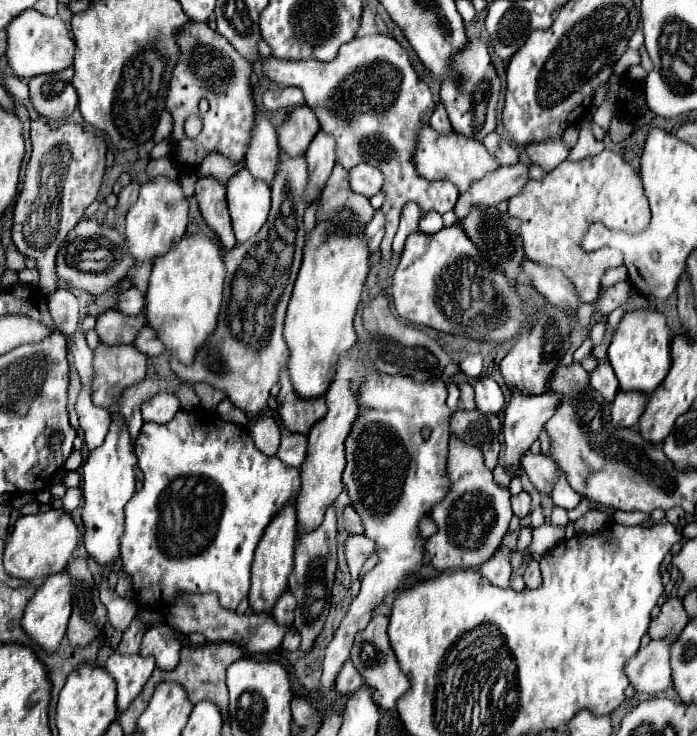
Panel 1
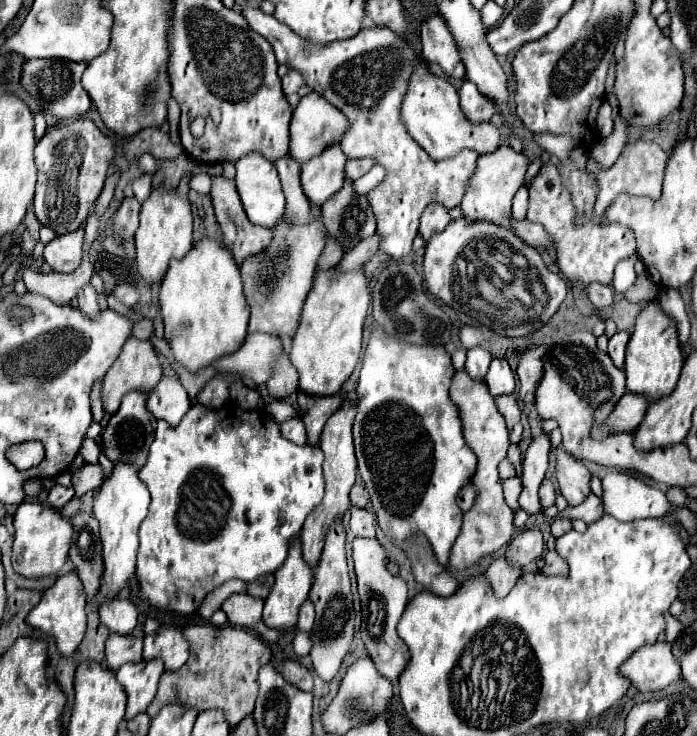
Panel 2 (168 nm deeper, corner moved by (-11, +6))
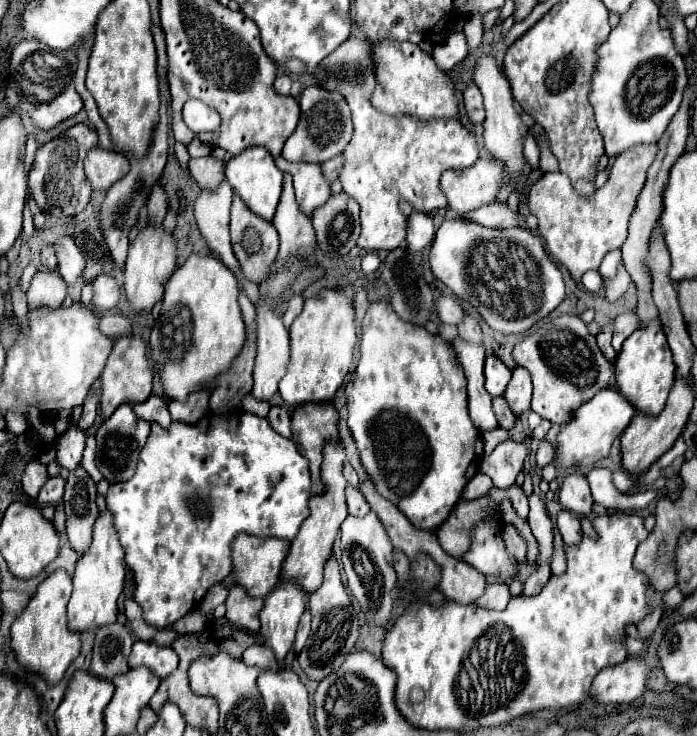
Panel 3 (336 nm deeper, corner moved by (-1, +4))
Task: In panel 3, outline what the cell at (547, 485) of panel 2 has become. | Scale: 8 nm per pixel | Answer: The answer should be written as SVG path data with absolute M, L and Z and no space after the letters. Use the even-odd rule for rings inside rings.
M544 438L536 450L536 464L538 464L538 468L544 468L552 460L554 460L554 446L548 438Z

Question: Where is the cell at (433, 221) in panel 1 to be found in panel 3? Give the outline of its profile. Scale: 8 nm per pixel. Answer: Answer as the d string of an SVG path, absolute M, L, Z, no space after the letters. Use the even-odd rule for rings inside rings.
M414 212L408 218L408 250L410 252L422 252L426 246L432 244L436 234L436 226L432 222L432 218L424 212Z

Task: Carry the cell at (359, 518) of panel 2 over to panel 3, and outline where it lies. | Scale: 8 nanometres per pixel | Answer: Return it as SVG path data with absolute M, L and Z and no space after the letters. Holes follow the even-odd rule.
M348 484L348 488L346 488L346 500L348 500L348 514L366 514L366 510L370 510L360 488L356 488L352 484Z

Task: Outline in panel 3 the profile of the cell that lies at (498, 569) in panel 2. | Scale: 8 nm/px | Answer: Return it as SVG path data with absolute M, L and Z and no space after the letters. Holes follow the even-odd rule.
M490 584L486 588L486 594L482 598L478 598L476 604L480 608L488 608L488 610L504 610L508 600L510 600L510 590L506 584Z

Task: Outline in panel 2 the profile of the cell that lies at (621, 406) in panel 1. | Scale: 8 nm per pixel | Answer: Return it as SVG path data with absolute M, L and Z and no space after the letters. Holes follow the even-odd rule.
M626 392L618 402L616 408L610 416L610 420L606 420L606 424L596 426L592 430L592 434L596 434L596 438L604 438L612 432L634 432L640 422L644 420L648 408L648 400L642 394L632 394Z

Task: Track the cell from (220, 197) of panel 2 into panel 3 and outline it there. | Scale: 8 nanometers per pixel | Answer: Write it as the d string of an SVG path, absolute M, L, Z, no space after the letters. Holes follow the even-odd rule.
M234 196L232 202L232 216L230 216L230 234L232 234L232 246L234 246L234 254L242 266L242 272L248 280L260 284L268 278L270 268L274 266L276 254L278 254L278 232L274 228L272 222L252 214L248 210L248 206L242 202L242 198Z

